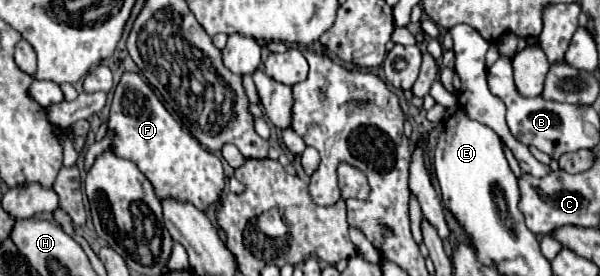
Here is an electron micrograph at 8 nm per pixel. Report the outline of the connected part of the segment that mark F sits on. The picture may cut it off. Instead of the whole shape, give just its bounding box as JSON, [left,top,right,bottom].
[109,73,225,209]

